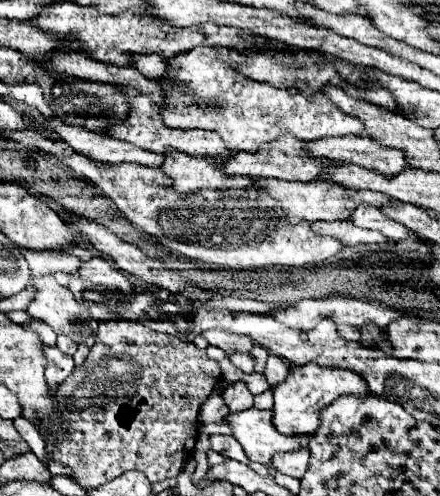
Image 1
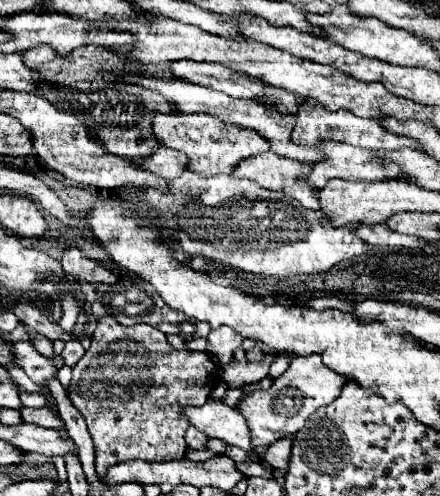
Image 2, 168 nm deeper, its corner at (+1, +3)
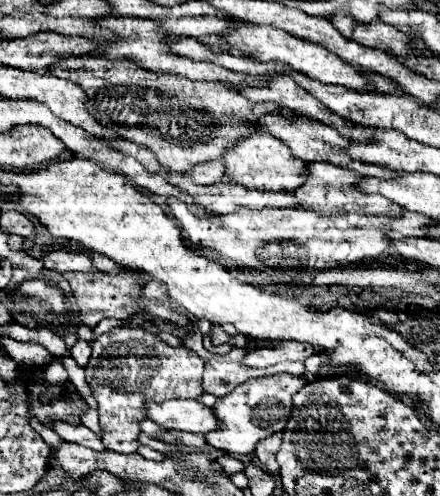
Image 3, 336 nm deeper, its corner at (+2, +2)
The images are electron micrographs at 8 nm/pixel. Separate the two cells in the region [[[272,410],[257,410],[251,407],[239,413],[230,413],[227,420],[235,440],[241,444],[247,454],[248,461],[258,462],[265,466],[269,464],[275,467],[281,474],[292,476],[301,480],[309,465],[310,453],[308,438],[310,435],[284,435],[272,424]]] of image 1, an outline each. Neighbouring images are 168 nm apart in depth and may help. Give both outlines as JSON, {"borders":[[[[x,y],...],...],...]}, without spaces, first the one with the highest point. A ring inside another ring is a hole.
{"borders":[[[[251,407],[239,413],[230,413],[227,420],[235,440],[241,444],[248,461],[265,466],[278,454],[295,451],[308,443],[310,435],[284,435],[272,424],[272,410]]],[[[306,444],[304,447],[295,449],[295,451],[278,454],[271,464],[281,474],[286,474],[287,476],[301,480],[308,468],[309,460],[310,453]]]]}

